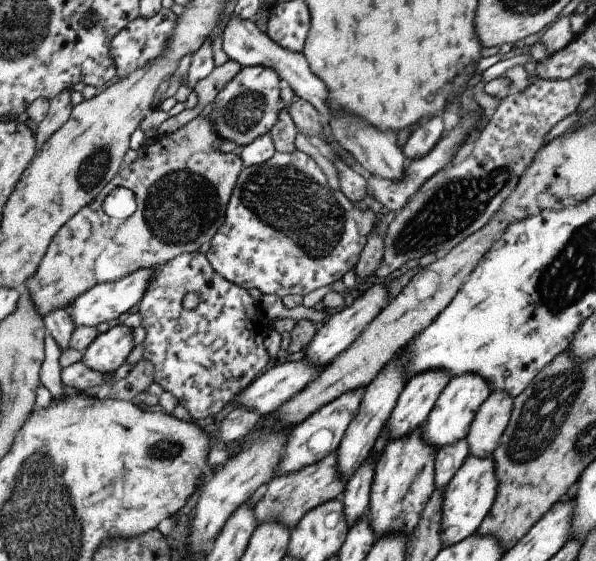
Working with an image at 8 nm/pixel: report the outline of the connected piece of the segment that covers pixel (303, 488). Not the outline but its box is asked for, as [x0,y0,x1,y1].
[253,452,345,530]

